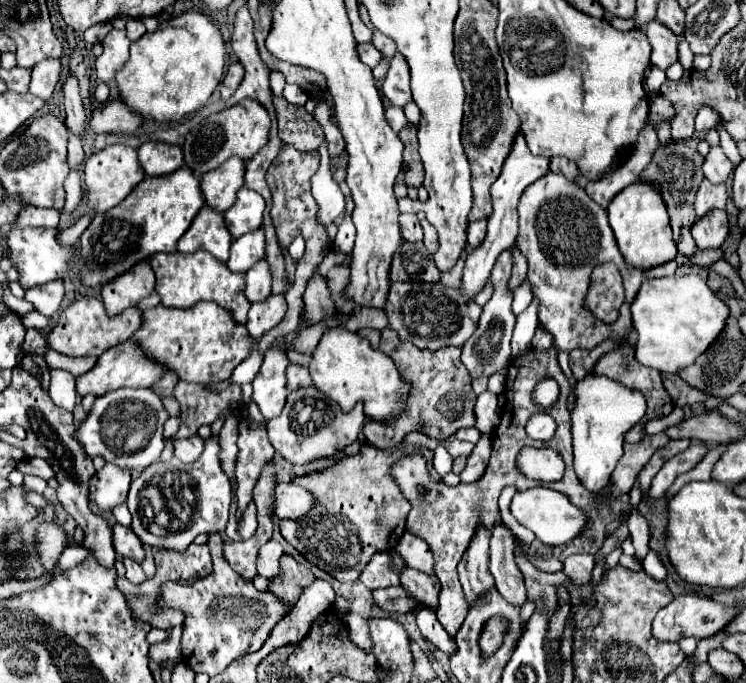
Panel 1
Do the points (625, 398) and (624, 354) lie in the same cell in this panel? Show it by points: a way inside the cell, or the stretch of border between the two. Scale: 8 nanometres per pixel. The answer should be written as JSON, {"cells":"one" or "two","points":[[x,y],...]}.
{"cells":"two","points":[[605,376],[610,377],[614,381],[619,381],[625,385],[625,388],[640,390],[645,400]]}

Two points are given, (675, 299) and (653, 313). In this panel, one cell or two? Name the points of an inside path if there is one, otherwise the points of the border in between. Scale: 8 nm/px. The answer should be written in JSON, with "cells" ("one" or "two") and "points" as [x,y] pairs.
{"cells":"one","points":[[663,300]]}

